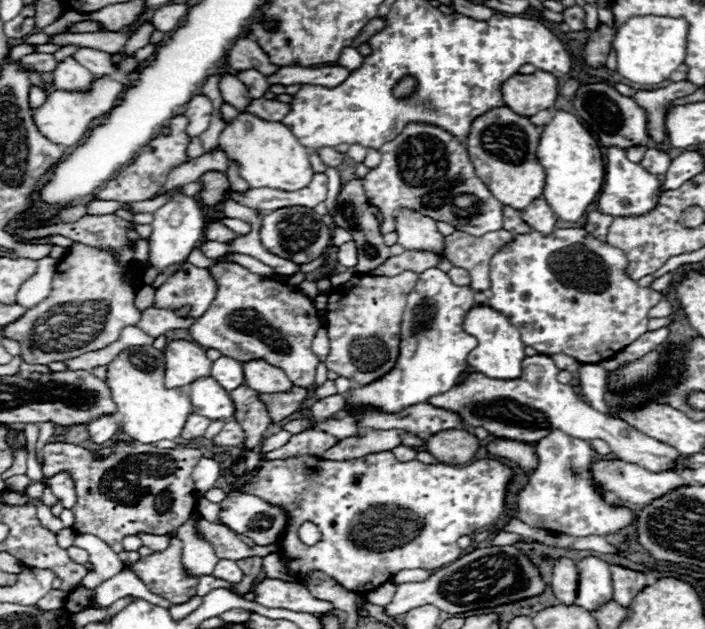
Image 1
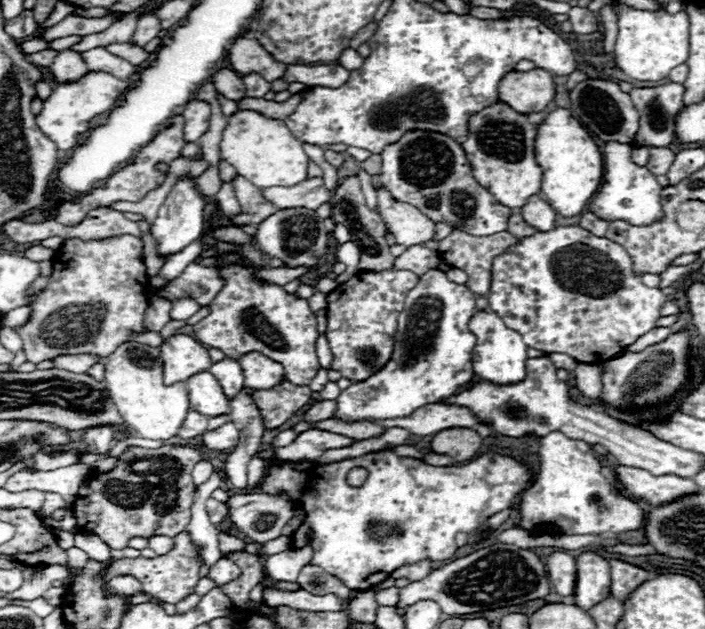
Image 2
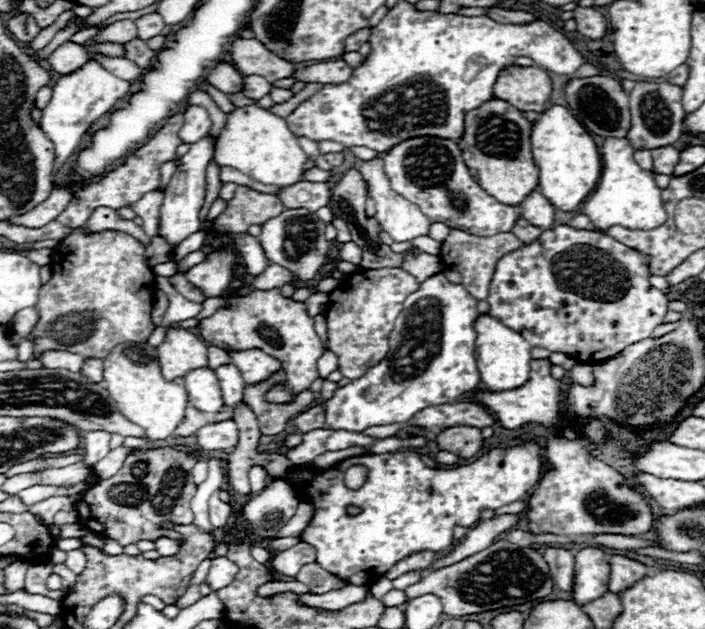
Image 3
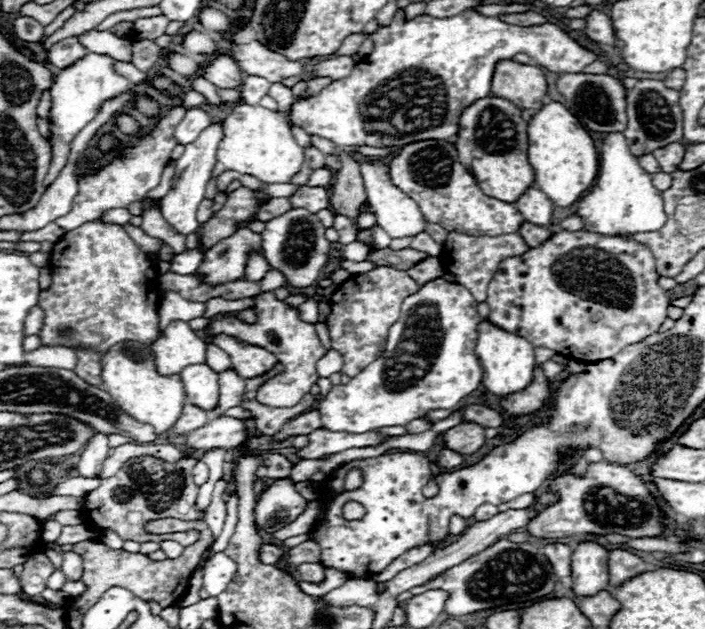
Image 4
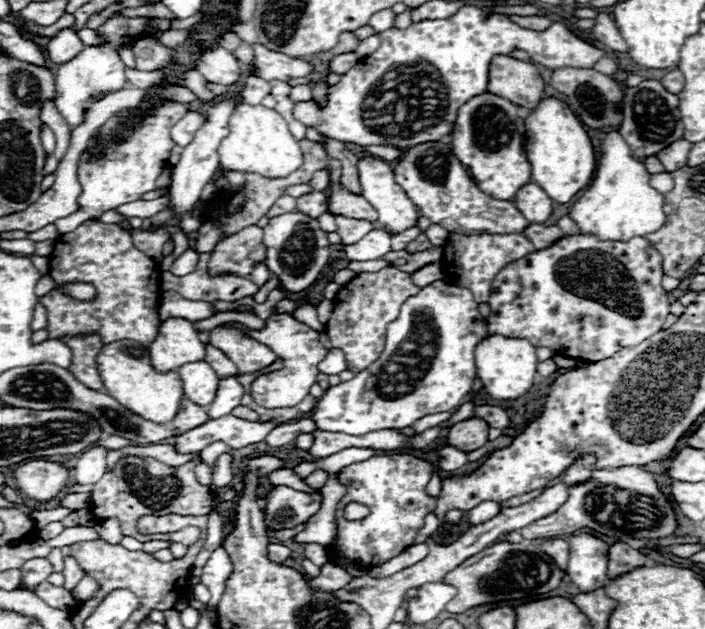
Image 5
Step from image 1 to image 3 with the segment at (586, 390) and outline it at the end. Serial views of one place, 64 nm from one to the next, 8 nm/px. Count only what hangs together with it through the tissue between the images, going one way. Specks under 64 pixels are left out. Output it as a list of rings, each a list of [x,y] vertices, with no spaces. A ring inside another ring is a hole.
[[[578,362],[578,364],[570,370],[570,376],[572,376],[574,382],[584,384],[584,386],[590,386],[590,384],[592,384],[592,366],[590,366],[590,364],[584,364],[584,362]]]

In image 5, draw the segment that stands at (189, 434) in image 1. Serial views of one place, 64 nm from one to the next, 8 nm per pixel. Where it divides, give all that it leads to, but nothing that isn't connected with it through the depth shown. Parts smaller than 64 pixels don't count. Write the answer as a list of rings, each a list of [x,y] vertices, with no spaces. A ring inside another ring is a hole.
[[[184,398],[182,404],[180,404],[180,410],[176,414],[176,418],[172,420],[172,426],[186,432],[186,430],[192,430],[192,428],[204,424],[206,420],[208,420],[206,408],[200,408],[198,404],[192,404],[188,398]]]

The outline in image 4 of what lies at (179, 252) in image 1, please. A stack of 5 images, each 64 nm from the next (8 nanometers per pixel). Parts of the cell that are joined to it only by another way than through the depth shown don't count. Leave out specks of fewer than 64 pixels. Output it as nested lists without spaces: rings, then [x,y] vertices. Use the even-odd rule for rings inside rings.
[[[214,120],[208,128],[200,132],[200,136],[192,144],[184,146],[186,148],[184,154],[176,160],[172,190],[162,198],[162,216],[170,226],[174,226],[182,234],[192,234],[192,232],[198,232],[200,228],[196,220],[196,210],[198,210],[198,204],[204,200],[206,184],[212,178],[212,170],[216,164],[216,148],[222,136],[224,136],[224,120]]]

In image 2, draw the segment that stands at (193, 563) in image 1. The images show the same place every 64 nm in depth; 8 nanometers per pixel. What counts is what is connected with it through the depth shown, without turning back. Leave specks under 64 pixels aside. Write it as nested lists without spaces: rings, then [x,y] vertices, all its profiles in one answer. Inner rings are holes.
[[[214,470],[210,480],[196,488],[196,496],[194,496],[194,502],[192,502],[192,520],[186,528],[190,532],[194,544],[204,546],[202,562],[208,564],[208,566],[212,566],[216,560],[220,560],[220,550],[218,550],[216,526],[208,520],[208,514],[206,514],[206,500],[210,498],[210,494],[216,488],[220,488],[220,482],[222,482],[220,470]]]

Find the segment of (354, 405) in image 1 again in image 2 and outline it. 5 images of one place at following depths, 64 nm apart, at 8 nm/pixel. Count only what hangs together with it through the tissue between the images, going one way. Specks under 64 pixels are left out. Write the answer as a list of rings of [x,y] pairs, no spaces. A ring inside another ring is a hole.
[[[432,270],[420,276],[420,282],[412,292],[408,292],[404,310],[400,312],[396,334],[394,334],[392,358],[384,368],[374,372],[370,378],[362,382],[354,382],[340,392],[340,396],[336,398],[334,418],[346,422],[362,422],[362,420],[380,422],[390,418],[406,418],[420,406],[442,402],[452,394],[460,392],[460,388],[470,386],[476,376],[472,368],[472,350],[476,346],[476,336],[468,328],[468,322],[474,312],[476,312],[476,296],[468,292],[464,284],[450,282],[442,270]]]

